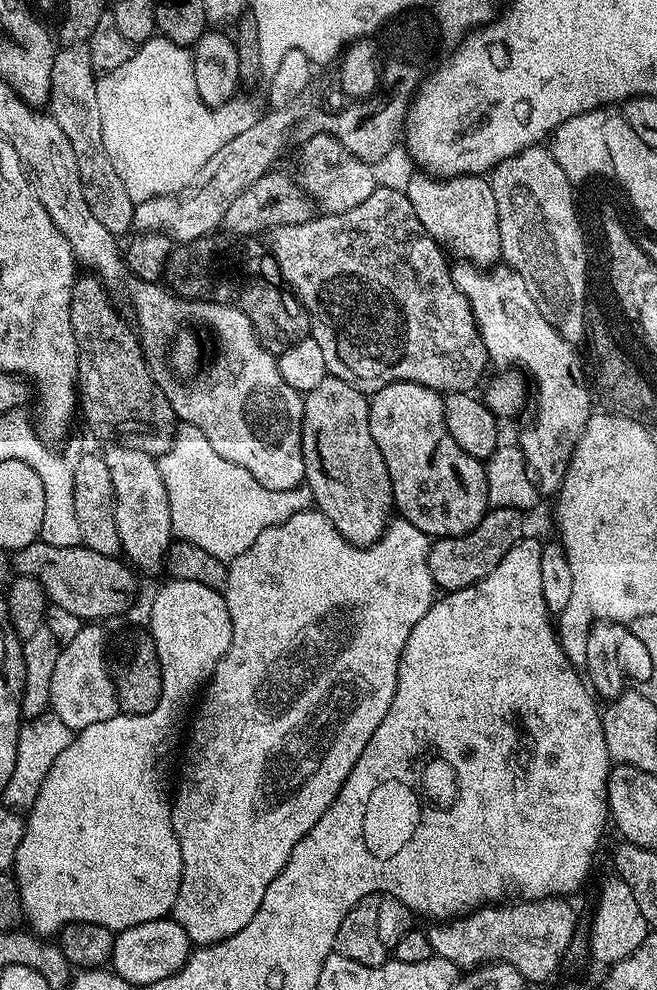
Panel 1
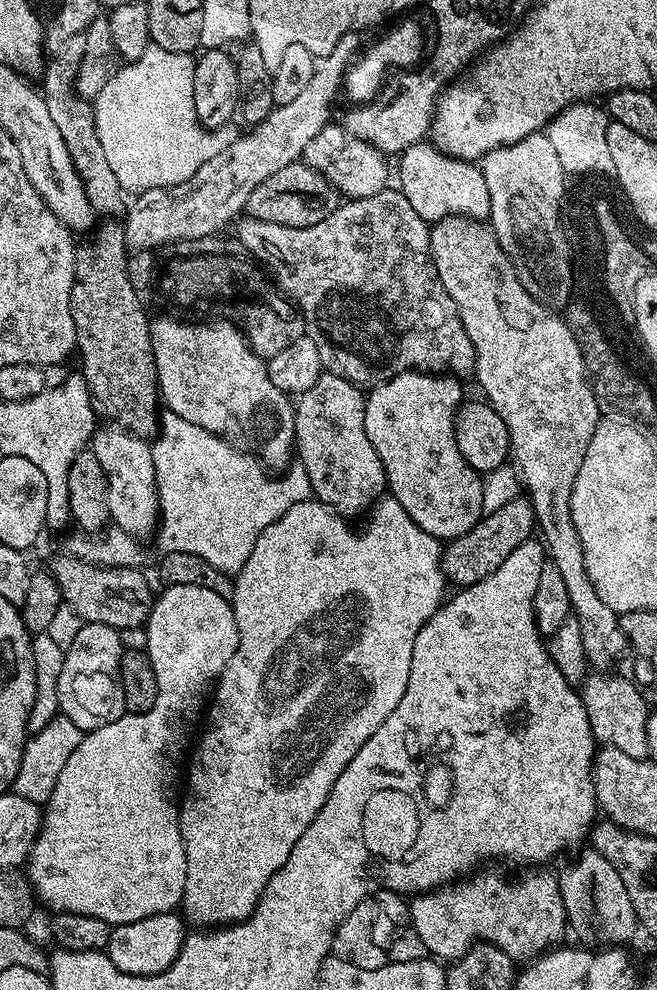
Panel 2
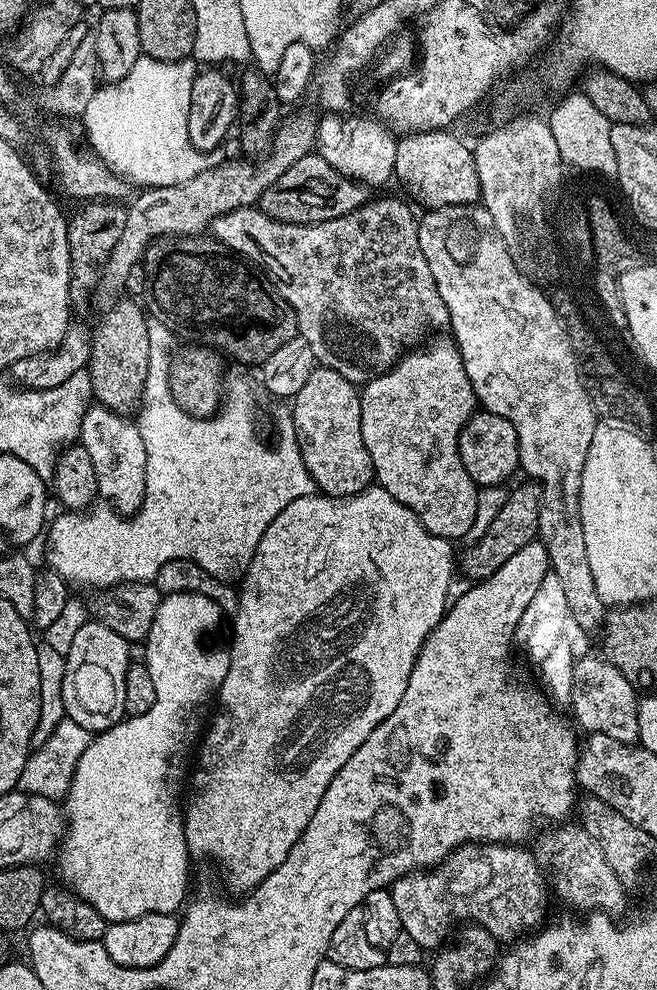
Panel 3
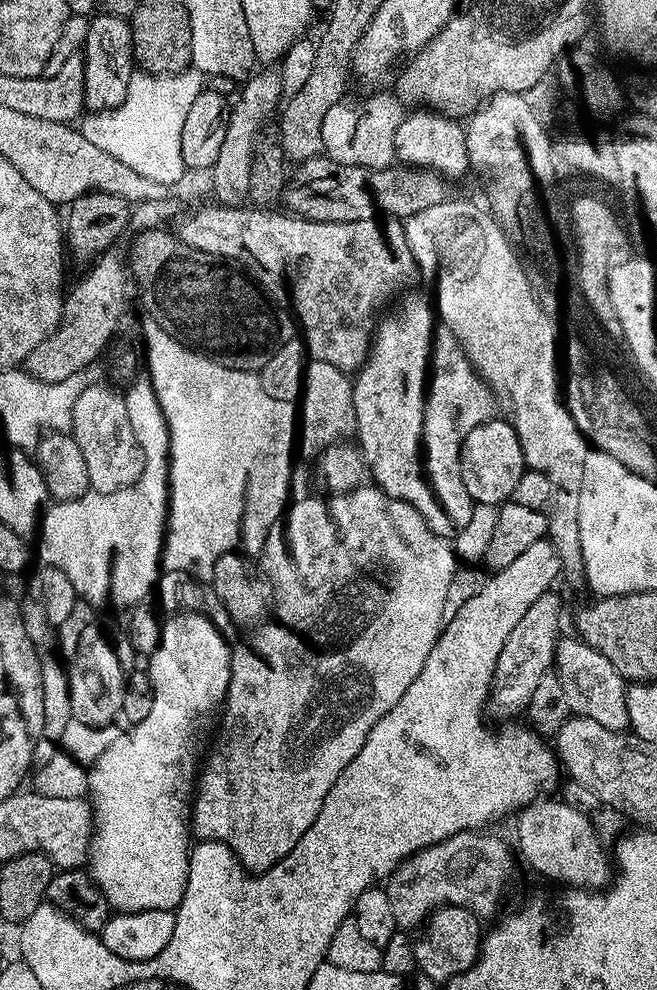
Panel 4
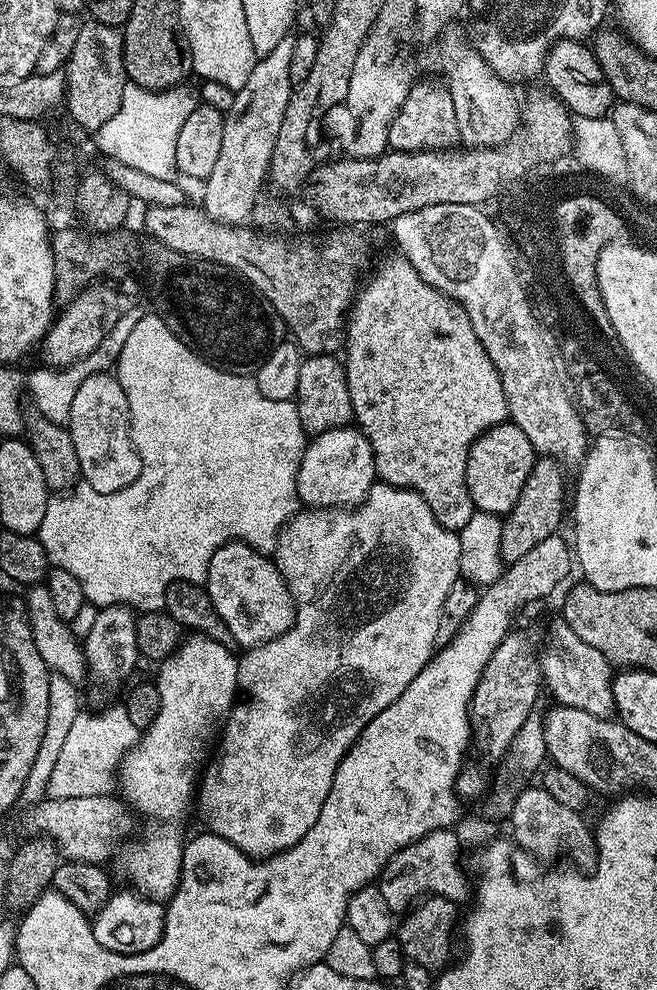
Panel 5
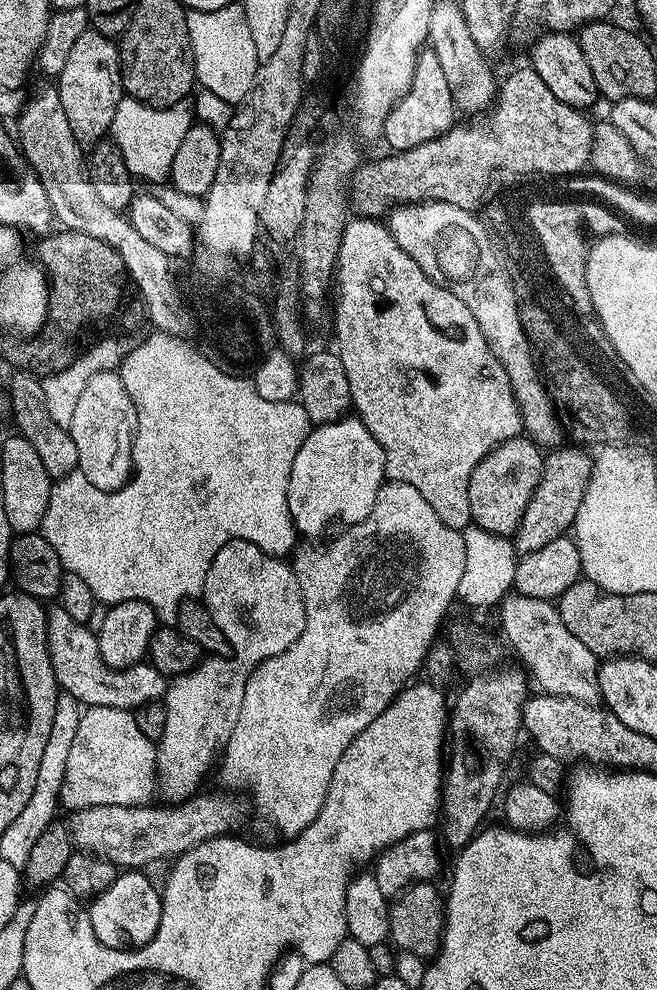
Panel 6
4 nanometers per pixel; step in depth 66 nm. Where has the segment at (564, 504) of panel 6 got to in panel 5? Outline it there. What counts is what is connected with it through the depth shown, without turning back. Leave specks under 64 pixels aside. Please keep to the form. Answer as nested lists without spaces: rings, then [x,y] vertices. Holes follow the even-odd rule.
[[[540,456],[536,465],[532,467],[530,478],[515,507],[507,513],[500,530],[500,553],[505,561],[511,562],[522,558],[522,554],[527,554],[538,546],[538,542],[546,542],[557,535],[560,528],[560,519],[564,516],[564,472],[560,469],[561,461],[551,456]]]

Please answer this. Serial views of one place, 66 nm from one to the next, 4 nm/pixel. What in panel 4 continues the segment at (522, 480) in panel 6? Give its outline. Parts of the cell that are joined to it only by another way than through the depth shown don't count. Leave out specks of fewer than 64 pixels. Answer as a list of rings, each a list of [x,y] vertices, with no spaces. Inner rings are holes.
[[[493,418],[470,430],[460,448],[460,465],[466,494],[473,502],[499,506],[510,499],[526,470],[524,450],[514,426],[507,419]]]

